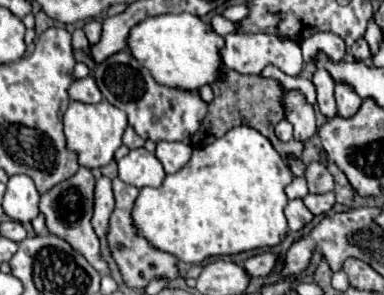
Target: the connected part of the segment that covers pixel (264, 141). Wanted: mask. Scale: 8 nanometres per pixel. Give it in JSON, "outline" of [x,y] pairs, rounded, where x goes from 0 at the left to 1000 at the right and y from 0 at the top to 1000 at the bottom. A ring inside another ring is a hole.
{"outline":[[[615,427],[552,488],[510,495],[495,549],[469,583],[438,590],[411,637],[365,637],[344,705],[344,746],[359,773],[359,800],[380,807],[396,841],[438,854],[464,888],[484,895],[521,895],[547,868],[599,868],[661,841],[719,834],[750,793],[740,732],[750,671],[740,637],[760,603],[760,576],[693,461],[651,427]]]}

